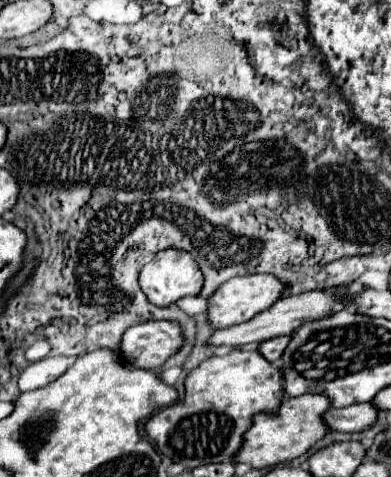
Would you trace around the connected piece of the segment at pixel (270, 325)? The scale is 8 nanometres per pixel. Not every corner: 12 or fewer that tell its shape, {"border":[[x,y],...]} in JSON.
{"border":[[352,284],[284,296],[210,344],[244,346],[294,334],[346,308]]}

